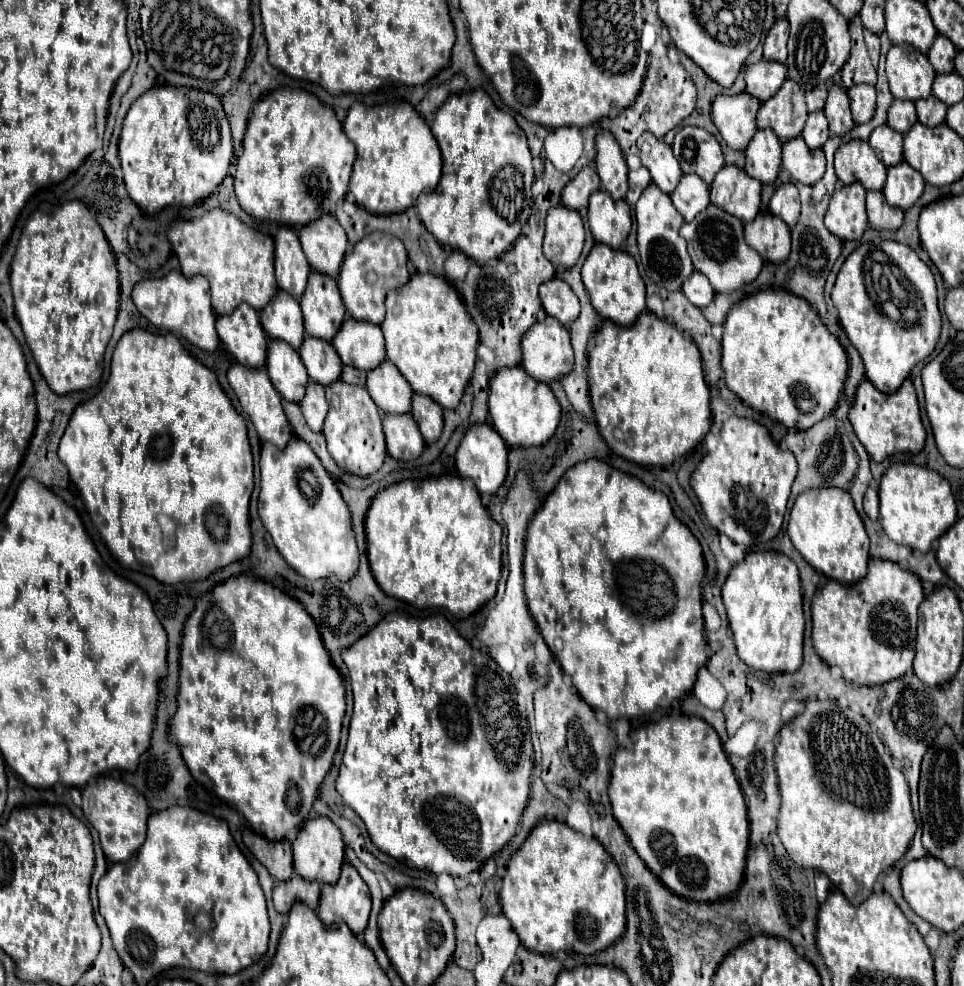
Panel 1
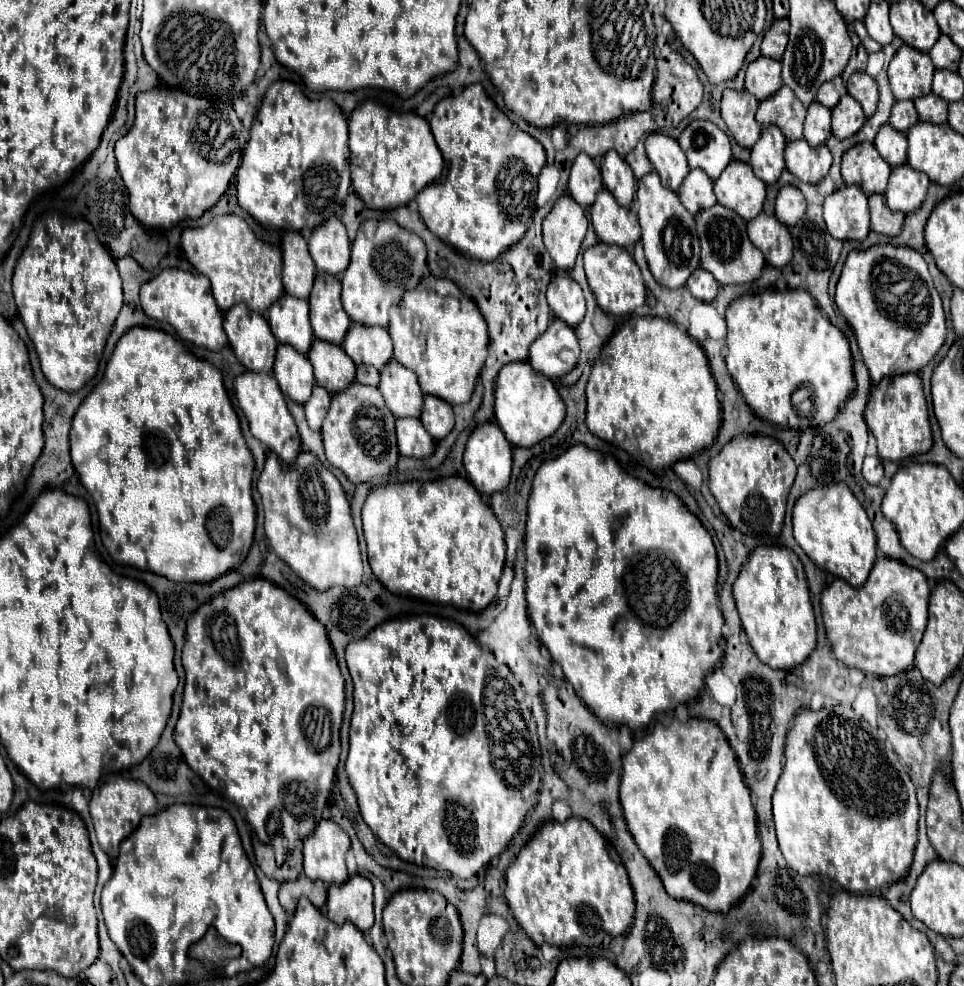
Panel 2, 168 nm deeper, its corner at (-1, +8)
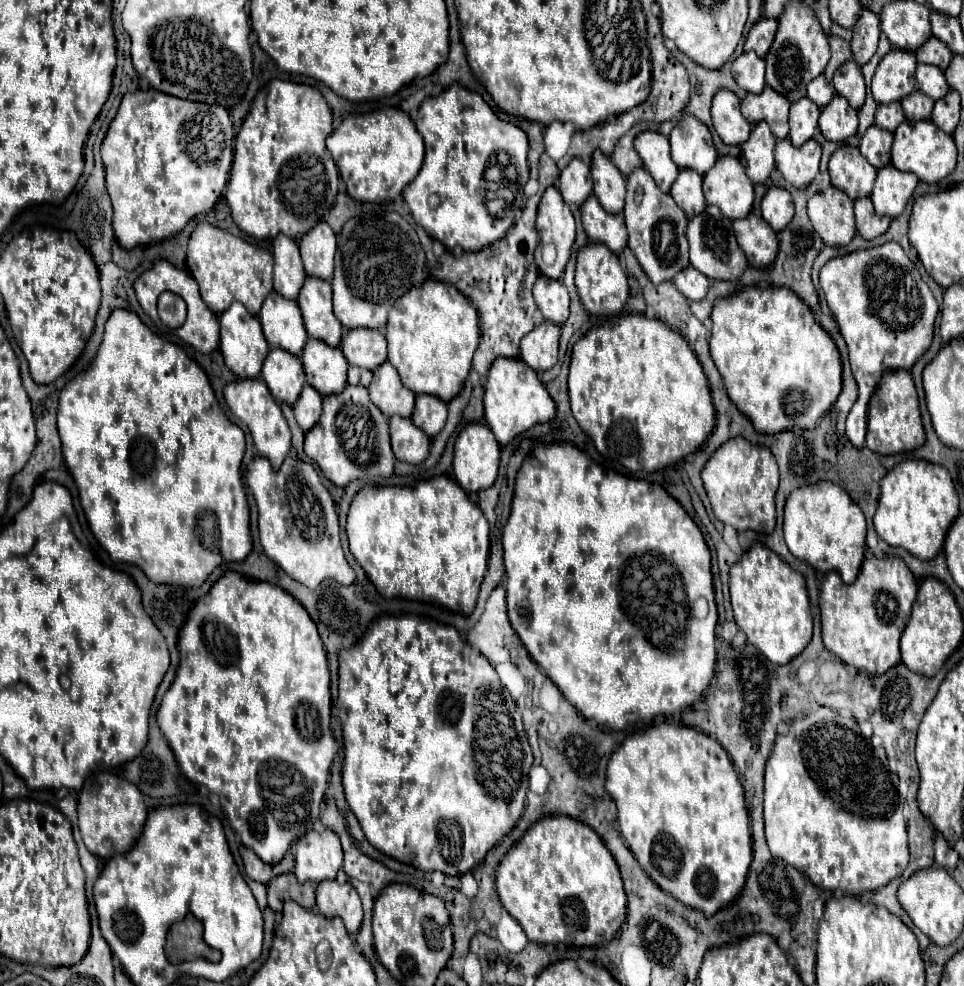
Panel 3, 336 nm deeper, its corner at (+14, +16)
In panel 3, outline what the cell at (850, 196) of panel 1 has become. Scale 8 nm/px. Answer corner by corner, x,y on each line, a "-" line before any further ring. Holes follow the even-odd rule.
834,186
808,200
808,216
814,232
826,246
846,246
854,234
854,202

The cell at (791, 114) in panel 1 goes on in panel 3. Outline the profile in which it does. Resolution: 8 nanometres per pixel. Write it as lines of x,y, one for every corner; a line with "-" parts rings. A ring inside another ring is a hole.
764,88
762,94
746,94
742,100
742,114
748,122
766,122
778,140
788,136
788,108
790,102
784,100
772,88

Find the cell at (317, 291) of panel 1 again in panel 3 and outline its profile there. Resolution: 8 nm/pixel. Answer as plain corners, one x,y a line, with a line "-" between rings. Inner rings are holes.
308,276
298,296
298,306
310,338
322,340
336,348
344,336
342,324
332,314
332,288
320,278

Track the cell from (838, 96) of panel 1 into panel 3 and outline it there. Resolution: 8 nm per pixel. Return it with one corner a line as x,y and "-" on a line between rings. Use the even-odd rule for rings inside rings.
834,96
828,108
820,114
820,132
830,142
844,142
856,134
858,116
856,110
842,96

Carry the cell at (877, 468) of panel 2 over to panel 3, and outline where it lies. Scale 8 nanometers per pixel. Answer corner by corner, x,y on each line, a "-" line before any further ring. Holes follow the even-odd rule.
896,242
832,258
820,270
820,286
850,350
852,374
858,382
858,400
846,418
846,436
854,446
862,448
868,402
874,390
886,372
910,370
930,348
938,302

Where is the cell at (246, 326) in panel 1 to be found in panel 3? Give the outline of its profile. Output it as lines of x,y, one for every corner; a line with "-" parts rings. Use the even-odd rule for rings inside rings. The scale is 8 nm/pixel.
236,302
228,310
224,310
218,316
218,320
220,320
220,350
222,350
226,366
242,380
256,378
262,370
262,362
264,362
266,354
270,352
268,342
264,340
264,332
260,328
260,320
250,316
240,302

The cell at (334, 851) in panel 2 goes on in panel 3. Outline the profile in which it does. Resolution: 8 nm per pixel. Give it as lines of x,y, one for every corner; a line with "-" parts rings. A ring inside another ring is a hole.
310,830
296,842
294,858
294,874
300,880
300,884
318,884
322,880
336,878
344,862
344,852
340,846
340,838
332,830

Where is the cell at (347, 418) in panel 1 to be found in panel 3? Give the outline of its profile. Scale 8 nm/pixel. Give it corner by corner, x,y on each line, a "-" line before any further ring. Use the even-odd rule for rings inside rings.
348,384
340,394
324,398
324,410
316,428
306,432
304,452
318,464
320,472
340,488
346,488
354,480
394,474
388,418
372,404
364,386

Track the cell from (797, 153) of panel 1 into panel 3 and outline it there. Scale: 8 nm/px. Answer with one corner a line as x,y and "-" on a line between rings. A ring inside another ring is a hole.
780,140
776,144
776,168
794,188
806,188
818,174
820,154
816,140
808,140
800,148
792,146
790,140

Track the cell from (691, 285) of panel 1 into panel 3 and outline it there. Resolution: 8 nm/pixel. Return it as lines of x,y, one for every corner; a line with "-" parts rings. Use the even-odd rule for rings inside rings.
688,266
684,268
676,278
674,278
674,284
676,288
690,300
690,302
696,302
696,300
702,300
710,288
710,280
696,272
696,268

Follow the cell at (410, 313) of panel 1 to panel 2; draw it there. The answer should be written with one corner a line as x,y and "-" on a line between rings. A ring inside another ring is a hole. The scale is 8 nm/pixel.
425,276
417,284
416,290
406,292
399,304
395,304
389,312
391,314
389,334
391,334
393,348
395,348
393,358
417,374
423,394
441,396
443,400
447,400
453,406
465,404
465,402
469,402
469,398
473,394
475,380
487,358
487,344
489,344
487,324
485,324
477,304
473,300
465,298
463,292
455,286
455,282
451,282
447,278

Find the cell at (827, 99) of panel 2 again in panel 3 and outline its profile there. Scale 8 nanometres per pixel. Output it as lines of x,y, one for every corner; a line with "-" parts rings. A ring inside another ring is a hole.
818,76
814,78
810,84
808,84
808,98
818,106
818,108
824,108
830,104
830,100
834,98
834,88
832,84
824,78
824,76

